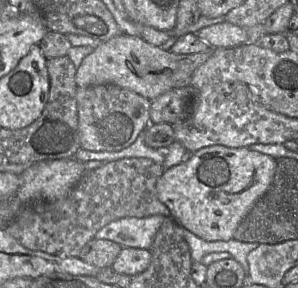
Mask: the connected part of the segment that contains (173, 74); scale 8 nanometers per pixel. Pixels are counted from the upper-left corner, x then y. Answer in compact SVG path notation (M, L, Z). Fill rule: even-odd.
M119 34L101 42L77 68L75 81L78 88L97 85L115 85L133 91L148 100L190 84L194 71L205 63L215 48L194 54L175 54L147 43L143 38Z

